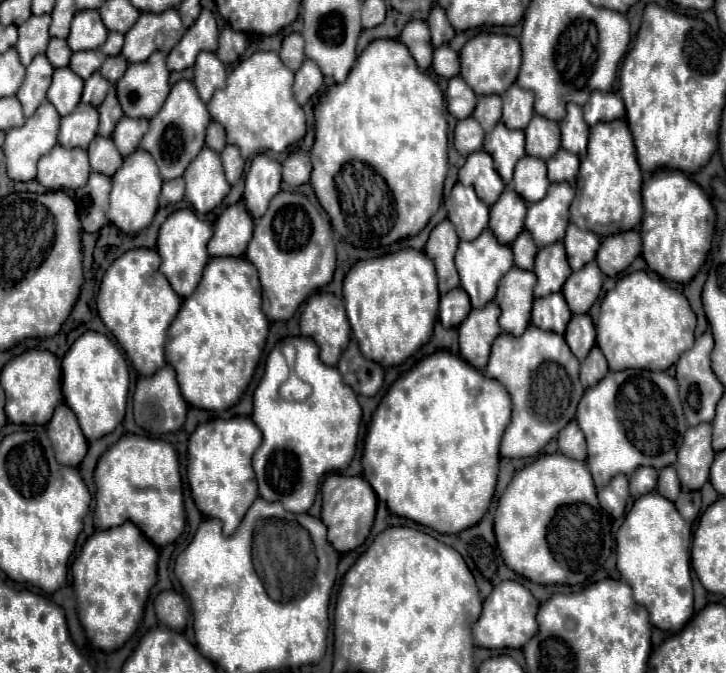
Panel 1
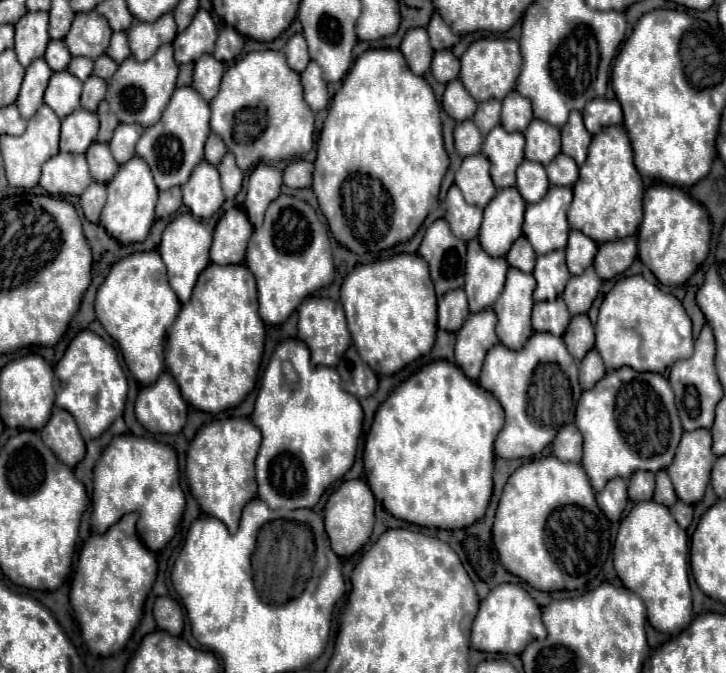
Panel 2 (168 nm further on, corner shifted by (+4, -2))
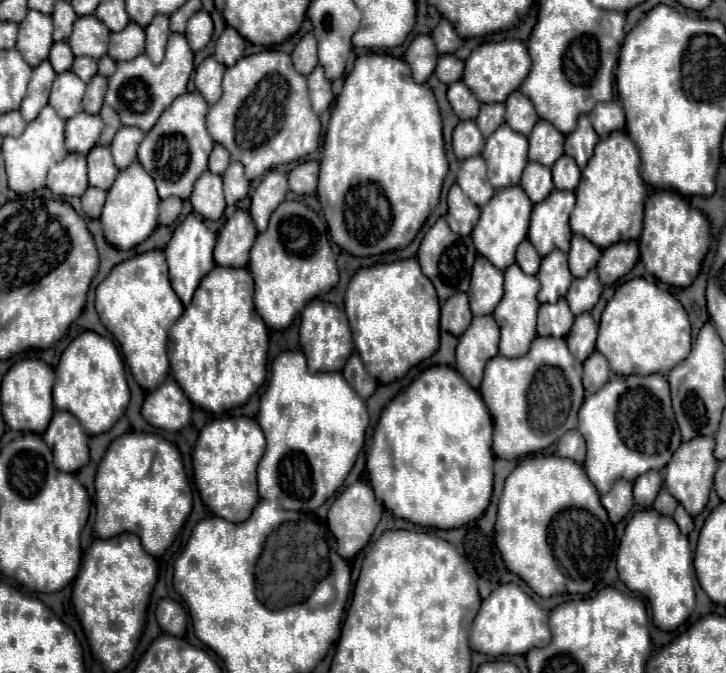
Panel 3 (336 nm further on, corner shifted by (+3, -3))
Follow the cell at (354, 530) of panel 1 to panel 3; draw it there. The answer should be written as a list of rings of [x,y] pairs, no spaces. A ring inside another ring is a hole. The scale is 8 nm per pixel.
[[[356,482],[356,484],[344,488],[338,494],[338,498],[334,500],[334,504],[330,506],[330,510],[328,510],[328,528],[336,536],[340,556],[344,556],[346,560],[354,558],[368,544],[368,540],[370,540],[370,536],[372,536],[372,532],[378,524],[378,516],[374,516],[374,506],[376,506],[374,492],[364,482]]]

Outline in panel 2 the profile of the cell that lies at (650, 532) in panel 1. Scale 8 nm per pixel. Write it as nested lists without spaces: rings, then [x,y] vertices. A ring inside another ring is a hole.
[[[655,501],[635,503],[621,521],[613,547],[613,565],[621,583],[635,591],[647,607],[649,623],[663,633],[679,635],[691,623],[691,587],[689,587],[689,545],[687,533],[677,525],[671,511]]]

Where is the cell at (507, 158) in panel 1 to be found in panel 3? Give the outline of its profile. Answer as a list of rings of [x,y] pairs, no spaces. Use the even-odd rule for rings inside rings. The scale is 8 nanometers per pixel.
[[[502,124],[484,146],[484,160],[488,164],[488,182],[500,190],[510,184],[518,184],[524,166],[528,164],[528,138],[520,132],[512,132],[508,124]]]

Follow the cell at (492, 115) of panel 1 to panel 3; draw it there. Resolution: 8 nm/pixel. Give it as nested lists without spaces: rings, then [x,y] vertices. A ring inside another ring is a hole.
[[[482,104],[476,124],[484,138],[488,138],[504,122],[504,104]]]

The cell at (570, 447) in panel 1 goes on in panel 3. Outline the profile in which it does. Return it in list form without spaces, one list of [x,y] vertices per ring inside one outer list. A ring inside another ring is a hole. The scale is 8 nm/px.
[[[572,430],[572,432],[566,432],[560,440],[558,440],[558,456],[562,458],[570,458],[578,464],[584,462],[584,456],[586,456],[586,444],[584,444],[584,438],[580,436],[578,430]]]

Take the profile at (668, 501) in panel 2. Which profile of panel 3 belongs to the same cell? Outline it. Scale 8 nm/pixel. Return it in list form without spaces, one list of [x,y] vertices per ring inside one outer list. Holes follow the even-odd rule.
[[[662,488],[662,490],[658,492],[656,500],[654,500],[654,510],[658,510],[658,512],[664,514],[664,516],[672,516],[674,510],[676,510],[676,506],[678,506],[676,498],[674,498],[666,488]]]

